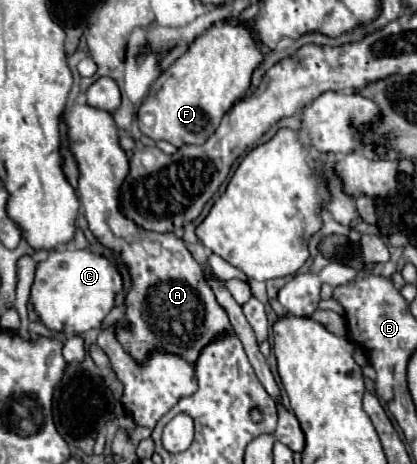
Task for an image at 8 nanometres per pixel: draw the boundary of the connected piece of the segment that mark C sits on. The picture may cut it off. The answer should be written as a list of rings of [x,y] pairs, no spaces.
[[[64,249],[52,251],[48,259],[36,265],[30,303],[46,329],[64,335],[80,335],[88,329],[100,327],[104,317],[114,307],[114,299],[120,289],[122,277],[106,257],[100,257],[88,249]]]

